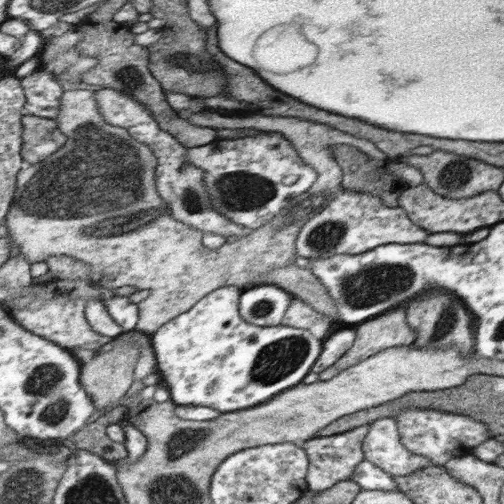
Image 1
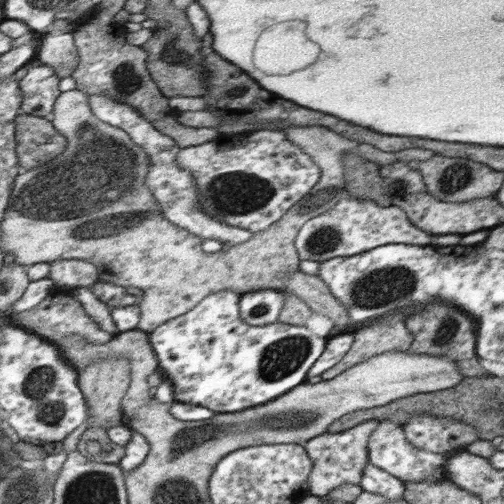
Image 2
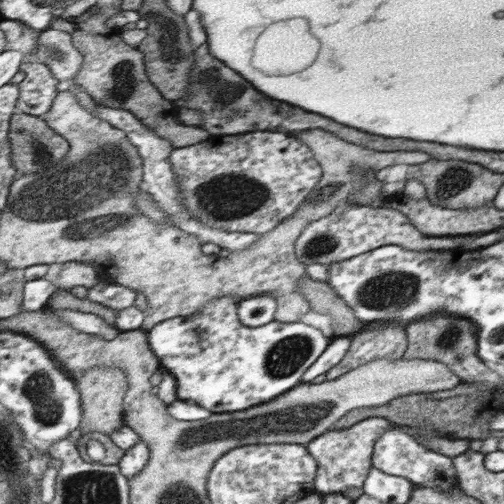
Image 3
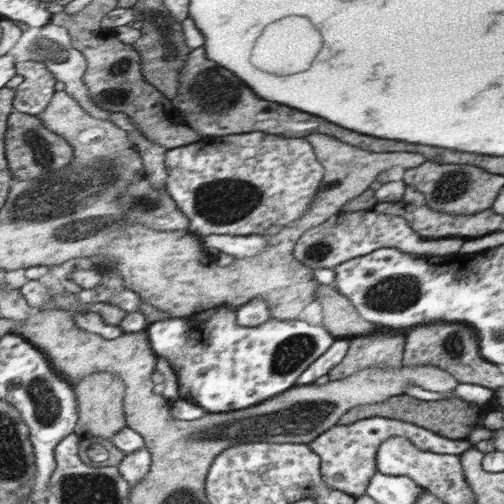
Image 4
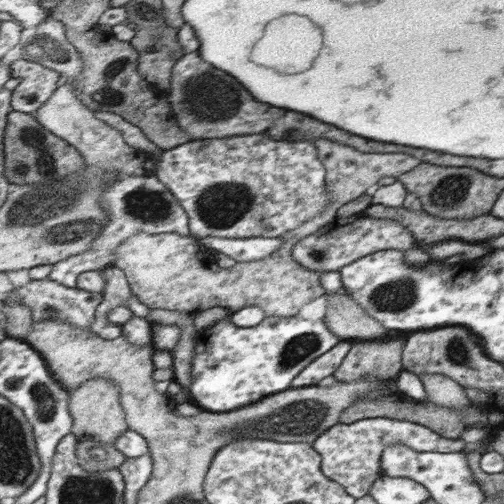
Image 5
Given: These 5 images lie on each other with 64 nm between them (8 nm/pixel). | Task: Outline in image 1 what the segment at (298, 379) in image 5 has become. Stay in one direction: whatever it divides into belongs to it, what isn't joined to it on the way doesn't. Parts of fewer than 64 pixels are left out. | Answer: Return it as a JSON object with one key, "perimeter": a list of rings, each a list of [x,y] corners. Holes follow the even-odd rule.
{"perimeter":[[[341,326],[337,332],[327,336],[327,340],[321,344],[321,352],[319,352],[315,364],[311,366],[311,372],[319,374],[319,372],[331,368],[337,360],[341,360],[345,356],[345,352],[353,346],[353,342],[355,342],[355,330]]]}

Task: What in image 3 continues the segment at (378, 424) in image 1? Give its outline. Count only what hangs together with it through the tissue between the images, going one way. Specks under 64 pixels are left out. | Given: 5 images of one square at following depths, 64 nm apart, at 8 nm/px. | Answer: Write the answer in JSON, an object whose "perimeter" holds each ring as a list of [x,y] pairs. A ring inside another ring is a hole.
{"perimeter":[[[387,428],[379,434],[379,438],[373,444],[373,456],[371,456],[371,466],[381,470],[383,474],[403,478],[411,484],[421,484],[427,488],[439,488],[439,490],[453,490],[461,492],[455,480],[455,468],[453,468],[453,458],[443,456],[439,452],[427,450],[423,444],[415,442],[407,432],[399,428]]]}

